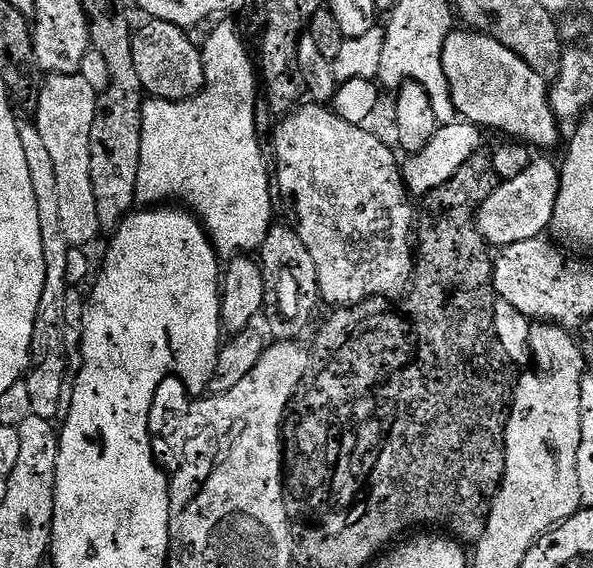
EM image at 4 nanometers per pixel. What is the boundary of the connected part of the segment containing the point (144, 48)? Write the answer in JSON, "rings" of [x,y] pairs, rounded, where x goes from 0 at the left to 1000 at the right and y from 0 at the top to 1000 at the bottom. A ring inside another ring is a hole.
{"rings":[[[245,35],[245,44],[228,53],[223,69],[226,125],[239,139],[245,165],[282,178],[315,178],[344,155],[344,97],[336,77],[317,67],[304,46],[278,37]]]}

